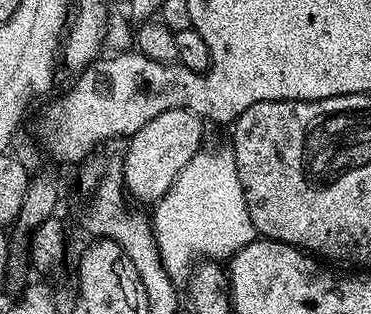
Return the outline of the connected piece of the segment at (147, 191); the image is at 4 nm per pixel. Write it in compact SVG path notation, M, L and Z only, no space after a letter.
M171 108L162 114L158 114L158 118L150 118L150 122L146 122L146 126L142 126L142 130L138 130L127 141L128 153L122 159L122 171L124 174L124 186L129 197L132 196L140 204L155 205L166 194L166 190L170 190L170 186L174 186L174 182L178 178L178 174L182 174L182 166L186 166L186 162L190 162L190 158L194 158L194 154L201 151L204 140L205 121L199 116L195 116L190 110L182 110L181 108Z

